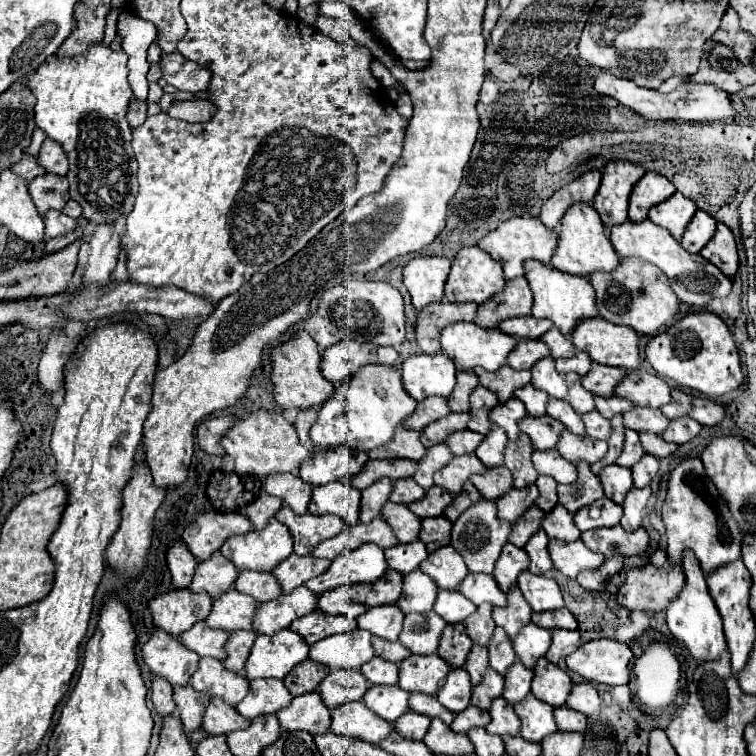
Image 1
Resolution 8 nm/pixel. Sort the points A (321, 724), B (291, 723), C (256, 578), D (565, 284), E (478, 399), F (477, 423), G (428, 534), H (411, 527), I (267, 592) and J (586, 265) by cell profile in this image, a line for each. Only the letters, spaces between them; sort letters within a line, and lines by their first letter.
A B
C I
D
E F
G
H
J

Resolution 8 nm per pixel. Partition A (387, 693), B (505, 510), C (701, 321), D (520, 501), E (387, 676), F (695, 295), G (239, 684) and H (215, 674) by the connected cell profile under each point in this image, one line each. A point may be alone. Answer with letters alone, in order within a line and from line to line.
A
B D
C
E
F
G H

